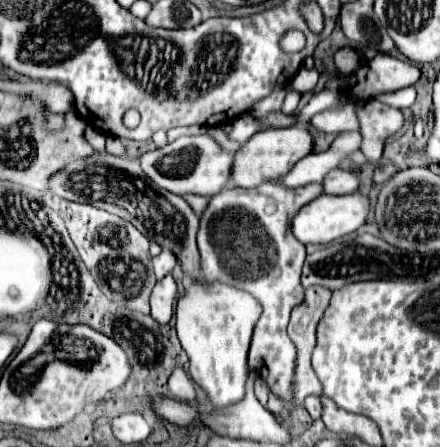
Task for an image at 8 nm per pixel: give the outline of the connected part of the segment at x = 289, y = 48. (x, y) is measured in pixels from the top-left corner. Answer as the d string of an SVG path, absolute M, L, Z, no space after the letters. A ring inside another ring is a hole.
M286 31L280 39L280 47L284 53L296 53L302 51L306 45L306 37L302 31Z

